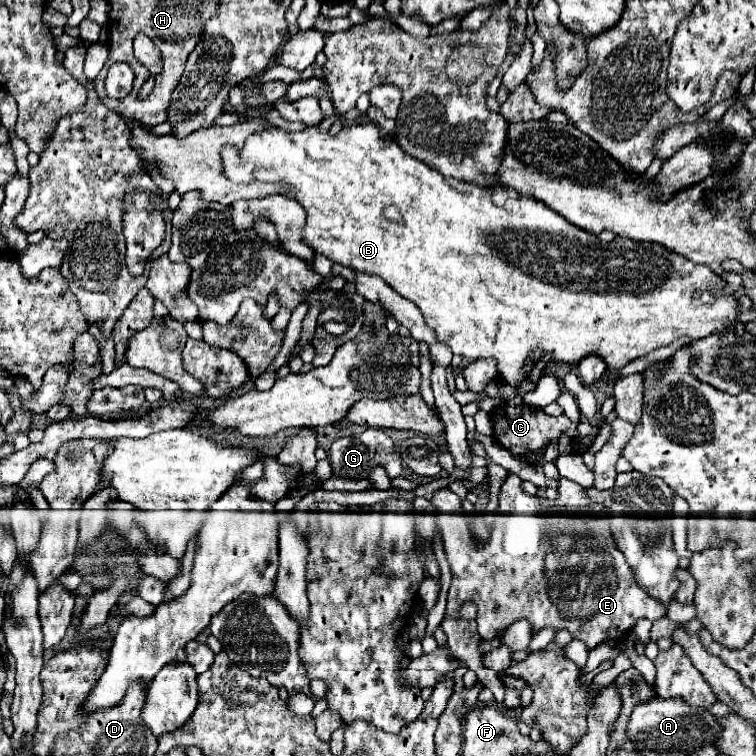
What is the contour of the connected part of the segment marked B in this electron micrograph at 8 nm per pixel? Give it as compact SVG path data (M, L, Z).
M373 123L351 125L347 129L341 129L337 135L317 131L315 127L307 127L301 133L285 133L283 129L271 125L261 135L249 135L245 141L245 147L239 153L233 147L223 147L223 167L225 167L225 175L233 183L249 183L249 179L257 179L257 181L269 181L269 183L285 183L293 187L293 191L285 195L297 199L307 211L307 225L303 231L303 239L311 249L355 271L379 275L389 287L393 287L399 295L413 301L421 309L425 323L431 329L435 329L437 339L441 343L447 343L453 349L453 353L467 357L467 361L495 357L499 375L511 387L517 387L517 389L525 383L527 355L537 347L541 349L545 357L555 359L555 363L577 367L579 359L587 355L599 355L605 361L609 371L617 371L617 369L623 369L629 361L637 357L645 357L647 353L659 347L671 345L677 339L683 339L683 337L701 339L711 333L721 335L725 329L729 329L737 321L737 315L739 315L739 301L733 295L723 293L727 285L725 279L713 273L707 265L691 263L689 259L683 259L683 255L675 255L673 251L667 251L665 247L655 245L655 243L637 243L637 241L623 239L623 237L615 237L611 243L601 243L595 235L583 231L581 227L575 227L573 223L567 223L567 219L563 219L559 213L551 211L545 203L533 197L521 197L515 191L505 191L499 187L481 187L475 183L457 181L457 179L439 175L439 171L427 167L423 161L403 153L403 149L391 137L385 137L379 131L379 127Z

